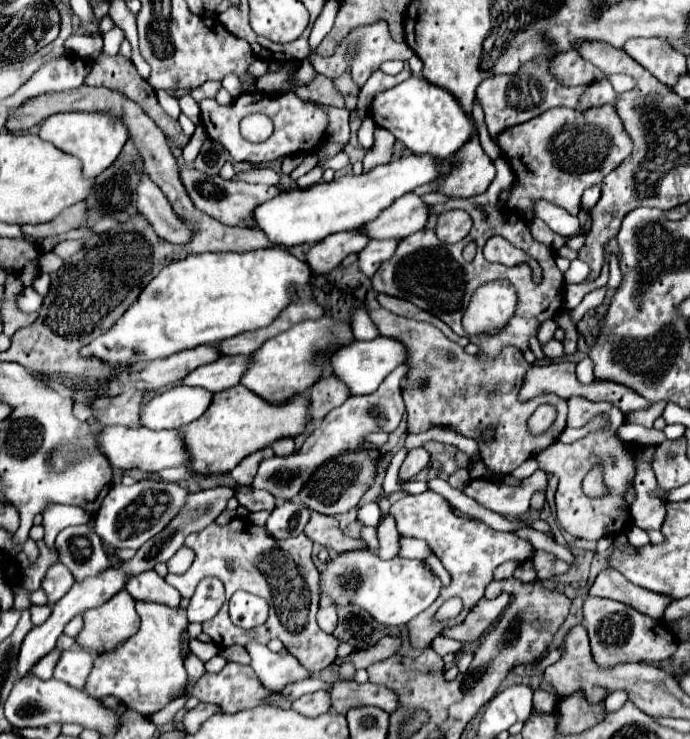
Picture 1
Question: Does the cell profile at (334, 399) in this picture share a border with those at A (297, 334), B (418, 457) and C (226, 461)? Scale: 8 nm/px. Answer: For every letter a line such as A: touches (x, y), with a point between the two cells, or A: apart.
A: touches (317, 381)
B: apart
C: touches (309, 405)

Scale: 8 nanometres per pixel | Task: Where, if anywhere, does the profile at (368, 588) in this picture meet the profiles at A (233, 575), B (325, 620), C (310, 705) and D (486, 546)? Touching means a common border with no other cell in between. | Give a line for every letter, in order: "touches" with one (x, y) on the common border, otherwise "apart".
A: touches (320, 585)
B: touches (330, 601)
C: apart
D: touches (426, 608)

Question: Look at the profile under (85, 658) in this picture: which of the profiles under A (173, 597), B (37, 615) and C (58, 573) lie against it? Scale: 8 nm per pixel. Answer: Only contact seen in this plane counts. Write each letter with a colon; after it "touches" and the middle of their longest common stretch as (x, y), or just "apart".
A: apart
B: apart
C: apart

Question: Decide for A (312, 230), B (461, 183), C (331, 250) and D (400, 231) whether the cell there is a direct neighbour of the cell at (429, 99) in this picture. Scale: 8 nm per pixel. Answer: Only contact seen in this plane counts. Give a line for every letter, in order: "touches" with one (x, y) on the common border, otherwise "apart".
A: touches (432, 154)
B: touches (463, 145)
C: apart
D: apart

